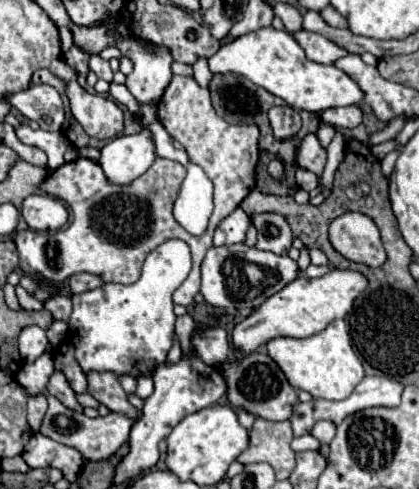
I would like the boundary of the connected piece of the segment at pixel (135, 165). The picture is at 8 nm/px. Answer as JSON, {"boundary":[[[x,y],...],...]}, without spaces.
{"boundary":[[[143,128],[139,134],[117,136],[103,146],[99,164],[111,184],[125,186],[145,174],[153,160],[155,146],[151,142],[151,134]]]}

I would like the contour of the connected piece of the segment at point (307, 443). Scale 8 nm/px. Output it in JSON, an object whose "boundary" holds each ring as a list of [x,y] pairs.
{"boundary":[[[305,434],[305,436],[299,436],[291,442],[291,448],[295,452],[301,452],[301,450],[319,450],[319,442],[311,436],[311,434]]]}

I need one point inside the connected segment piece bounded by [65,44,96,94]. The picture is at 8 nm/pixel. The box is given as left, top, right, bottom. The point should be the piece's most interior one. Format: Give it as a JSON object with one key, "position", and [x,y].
{"position":[77,57]}

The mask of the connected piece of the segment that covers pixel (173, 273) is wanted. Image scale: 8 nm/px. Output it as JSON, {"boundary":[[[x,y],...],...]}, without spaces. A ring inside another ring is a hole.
{"boundary":[[[167,240],[149,252],[145,260],[143,274],[135,284],[103,284],[95,290],[73,294],[73,314],[69,318],[69,338],[75,346],[77,362],[81,364],[83,372],[89,370],[111,370],[117,376],[131,374],[151,374],[163,360],[169,348],[173,346],[175,336],[175,312],[173,312],[173,292],[181,286],[191,270],[191,252],[183,240]]]}

